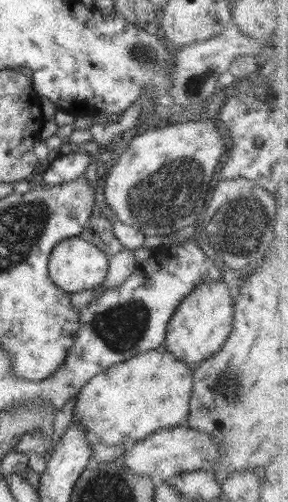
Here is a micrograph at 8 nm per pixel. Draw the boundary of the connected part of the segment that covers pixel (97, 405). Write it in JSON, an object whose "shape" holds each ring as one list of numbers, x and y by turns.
{"shape":[[158,348,140,353,126,361,106,368,86,382,77,393,77,406,73,411,72,422,82,422,90,435,106,445,120,445,124,439,142,440,162,428,173,428,185,425,190,413,190,397,192,393,192,377,194,365,176,358,167,349]]}

